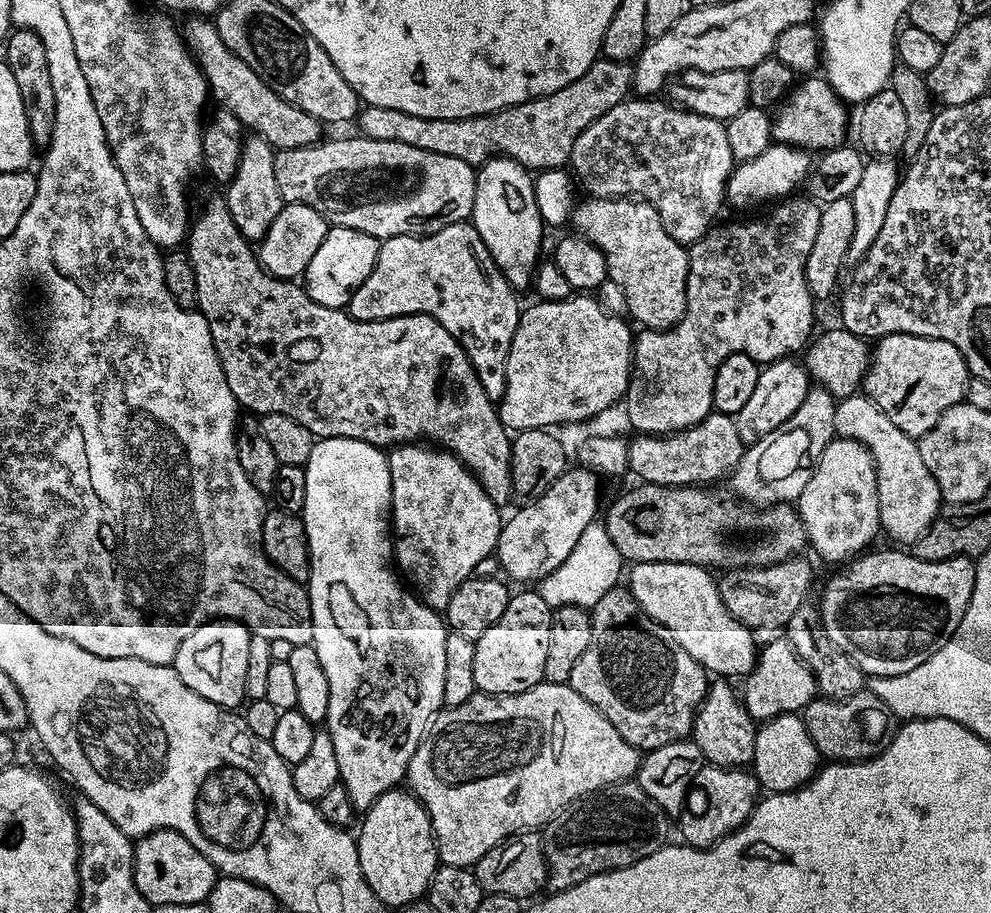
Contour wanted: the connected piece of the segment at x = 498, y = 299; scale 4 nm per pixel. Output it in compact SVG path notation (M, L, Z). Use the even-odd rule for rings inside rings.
M465 222L451 224L429 236L391 236L383 241L378 250L378 262L374 262L374 270L370 270L370 278L358 286L346 311L353 320L385 320L414 314L434 318L461 344L486 394L493 402L498 402L506 390L506 358L522 311L522 304L516 301L516 296L517 289L504 277L502 270L498 270L476 227Z

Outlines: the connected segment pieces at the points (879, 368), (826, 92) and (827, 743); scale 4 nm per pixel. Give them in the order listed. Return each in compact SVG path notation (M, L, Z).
M890 334L879 337L871 349L862 392L878 405L882 414L894 422L894 426L898 426L898 430L907 436L919 438L932 429L934 422L938 422L938 418L942 418L950 406L961 403L967 397L969 379L968 363L962 358L958 346L950 346L950 342L945 340L931 340L914 334Z
M808 78L804 88L793 87L780 101L772 116L772 138L777 144L790 144L797 148L831 150L845 143L844 135L850 132L845 101L828 85L827 79Z
M867 690L847 696L844 700L811 700L804 707L802 719L814 746L828 762L870 760L890 746L898 727L898 717L890 710L890 706Z

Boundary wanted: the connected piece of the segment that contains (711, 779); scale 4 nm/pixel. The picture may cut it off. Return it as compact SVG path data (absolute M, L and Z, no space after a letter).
M705 763L702 770L698 770L694 781L694 792L700 796L702 806L700 810L696 810L692 803L685 803L684 811L678 817L680 823L680 832L683 843L689 848L710 848L713 844L718 843L722 838L726 838L730 833L741 828L743 824L750 818L750 814L756 809L758 801L762 796L762 789L759 780L751 771L744 768L719 768L717 764Z

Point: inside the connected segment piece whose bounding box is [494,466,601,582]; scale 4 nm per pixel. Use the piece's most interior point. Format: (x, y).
(536, 540)

